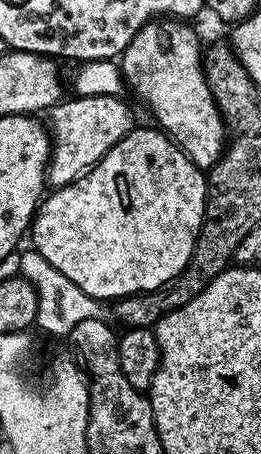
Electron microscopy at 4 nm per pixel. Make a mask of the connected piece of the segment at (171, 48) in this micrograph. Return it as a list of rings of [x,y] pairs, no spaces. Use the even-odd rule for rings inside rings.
[[[161,17],[135,33],[135,37],[127,45],[127,49],[119,56],[121,73],[128,90],[138,95],[147,106],[153,110],[157,118],[156,126],[164,131],[181,152],[191,160],[196,167],[208,169],[220,161],[221,154],[227,146],[227,128],[221,110],[213,99],[211,89],[205,80],[203,66],[203,43],[197,40],[188,22],[172,17]]]

